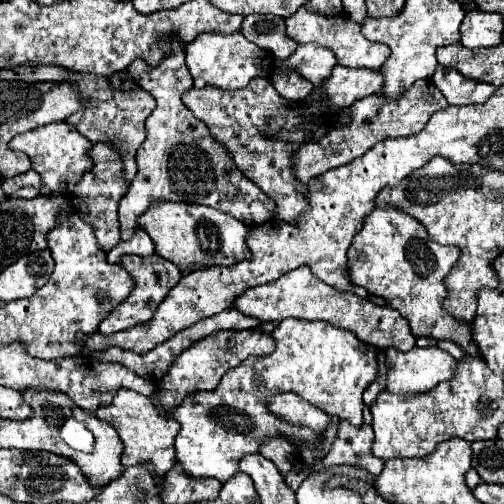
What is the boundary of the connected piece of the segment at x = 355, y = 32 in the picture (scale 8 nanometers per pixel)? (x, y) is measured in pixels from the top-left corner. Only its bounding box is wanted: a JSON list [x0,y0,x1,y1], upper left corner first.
[287,8,389,70]

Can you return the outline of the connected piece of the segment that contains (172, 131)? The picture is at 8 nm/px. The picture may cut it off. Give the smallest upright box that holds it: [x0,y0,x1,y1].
[119,42,277,240]

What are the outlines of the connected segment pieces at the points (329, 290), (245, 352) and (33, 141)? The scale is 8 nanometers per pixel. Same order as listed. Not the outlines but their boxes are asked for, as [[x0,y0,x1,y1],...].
[[233,266,415,350],[159,330,275,408],[9,122,93,194]]

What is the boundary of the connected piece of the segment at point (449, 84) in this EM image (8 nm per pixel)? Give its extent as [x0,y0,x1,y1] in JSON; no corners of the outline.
[431,66,495,106]

